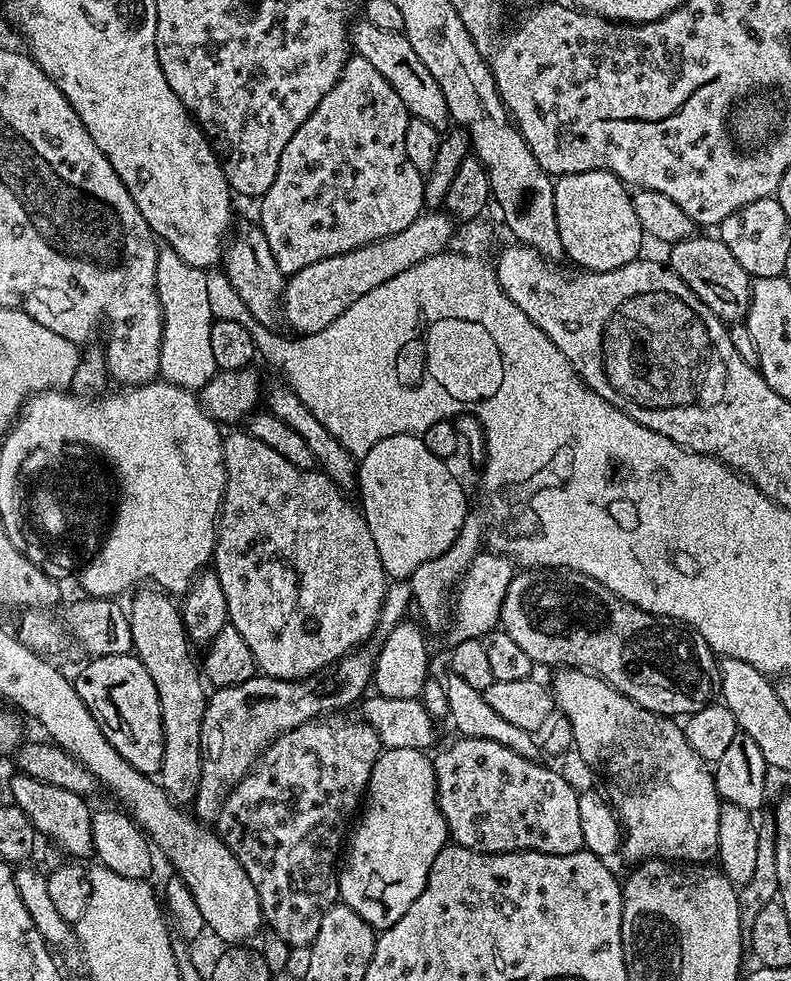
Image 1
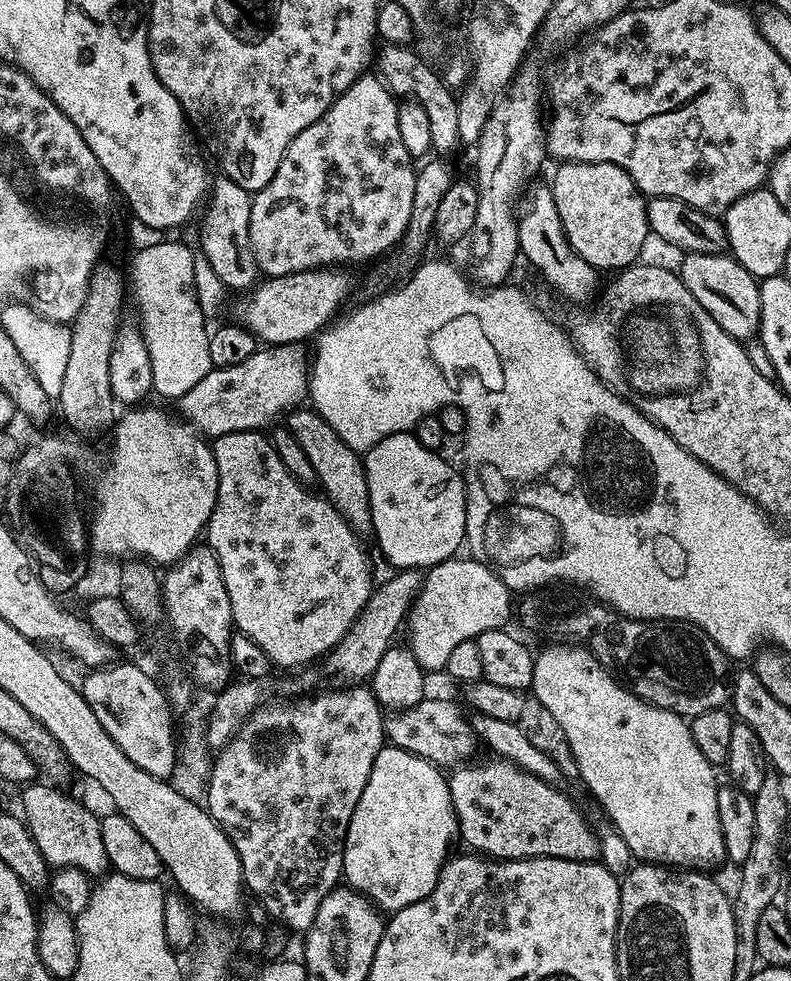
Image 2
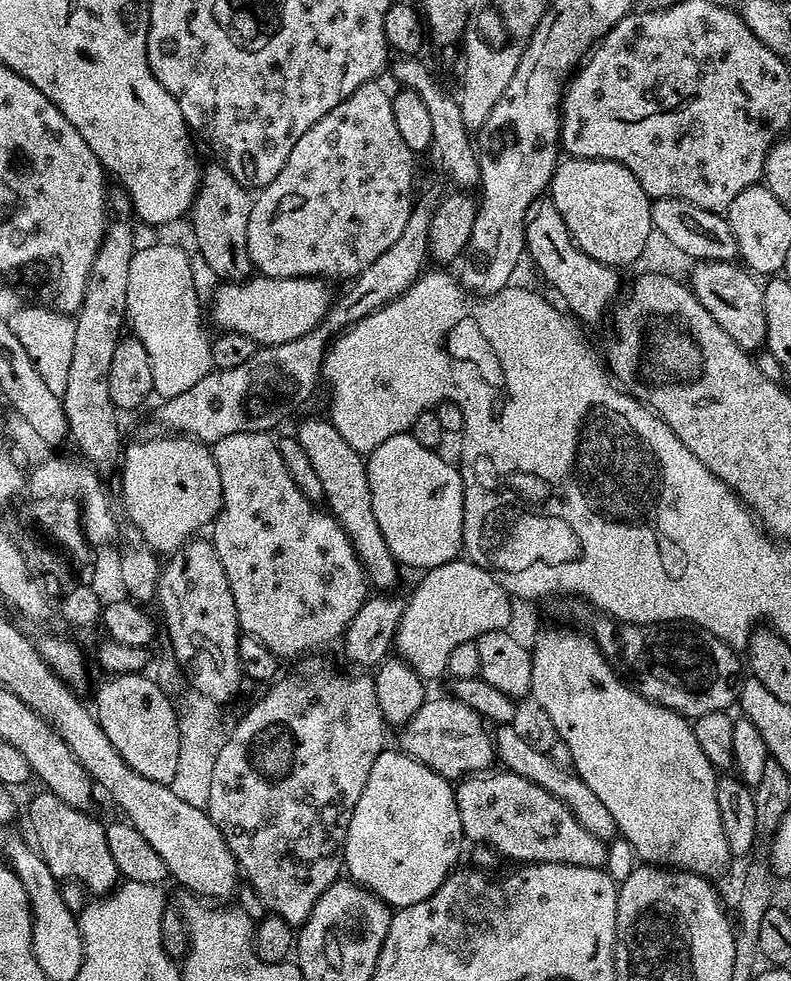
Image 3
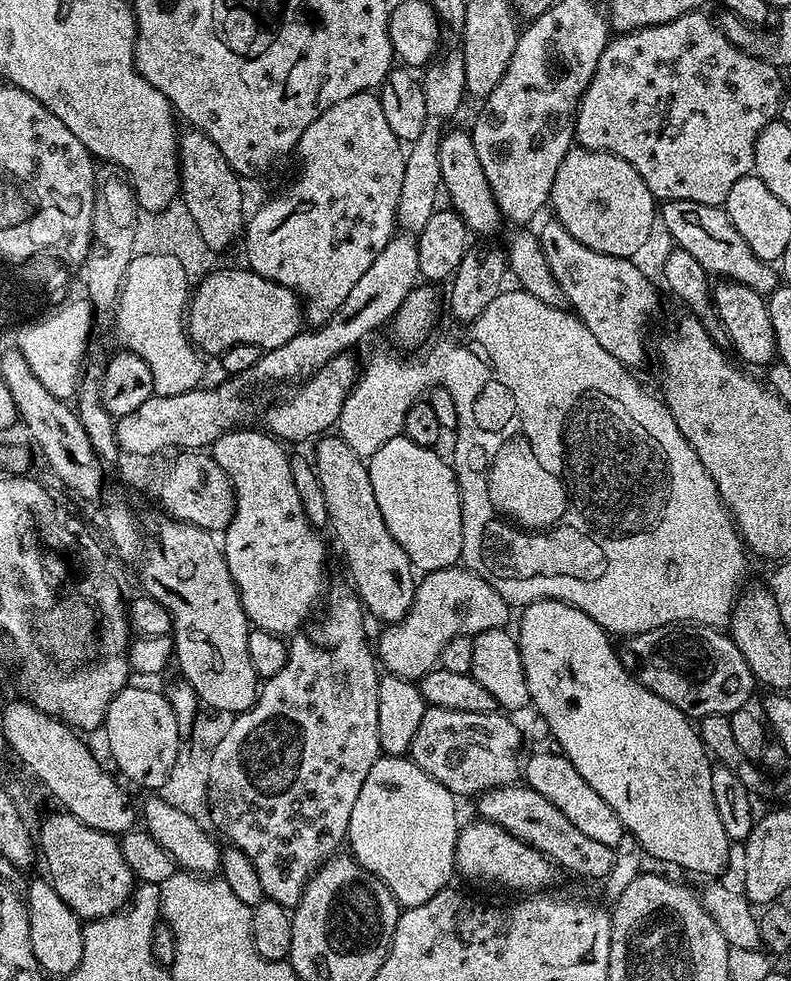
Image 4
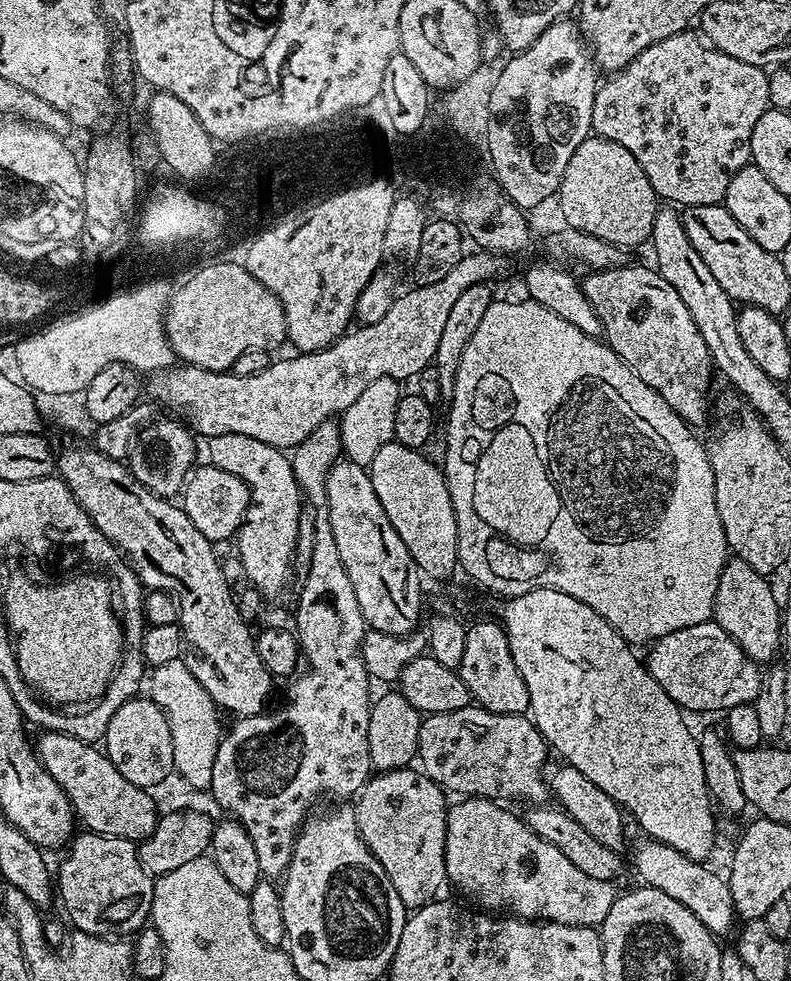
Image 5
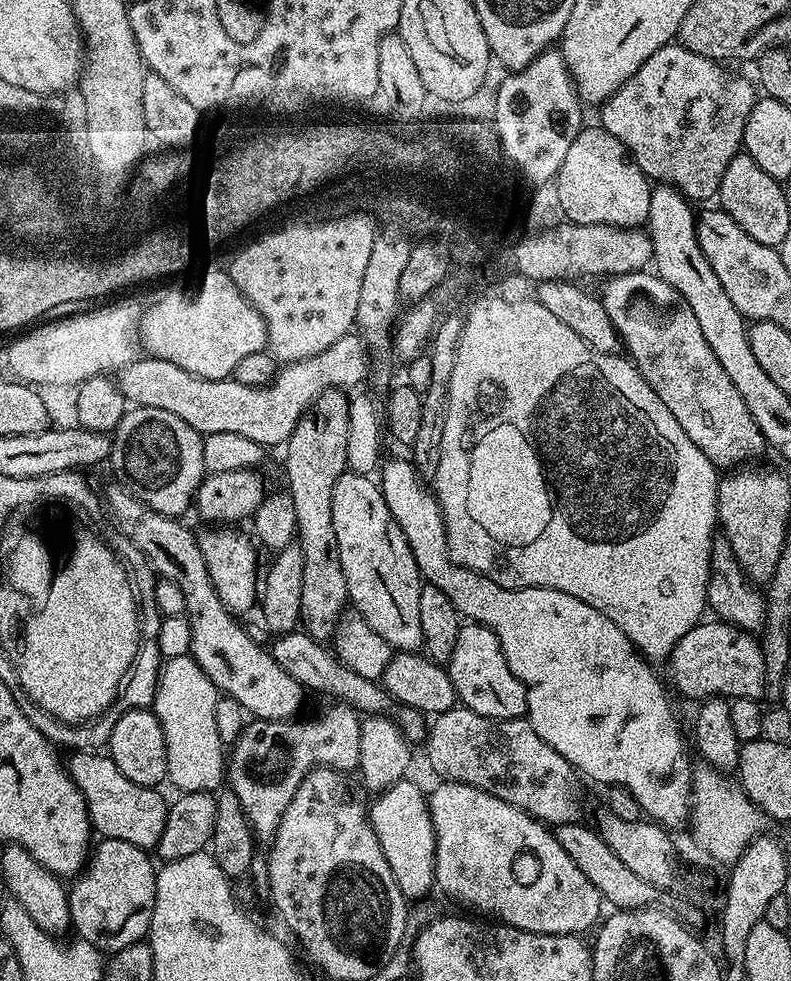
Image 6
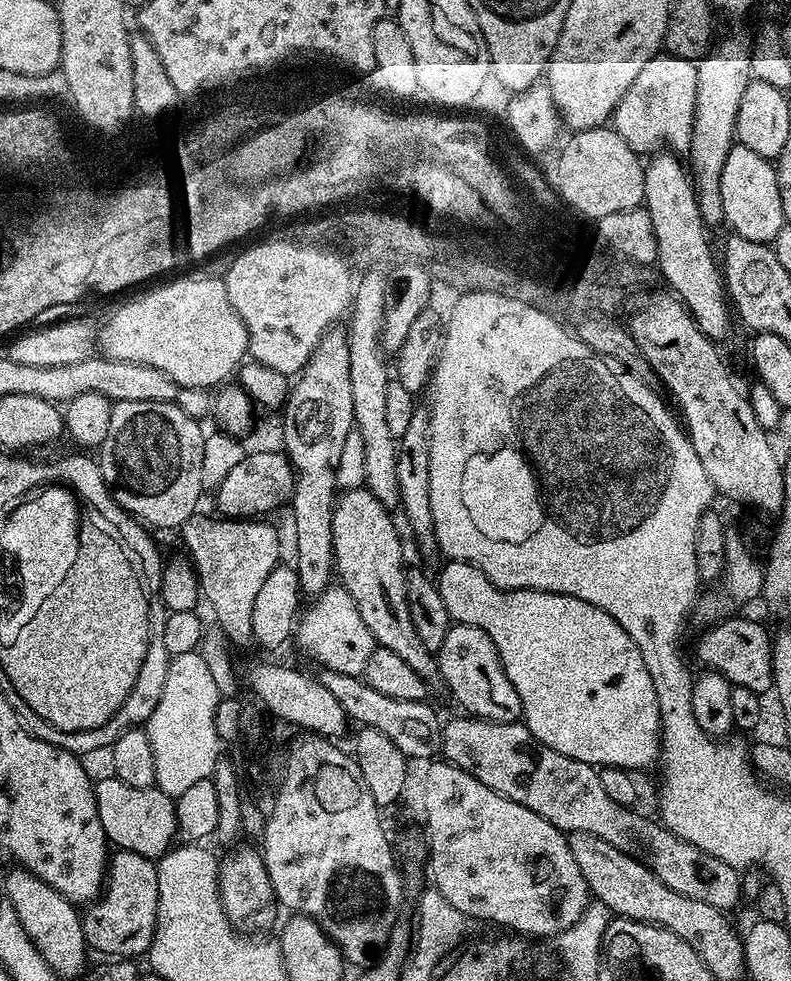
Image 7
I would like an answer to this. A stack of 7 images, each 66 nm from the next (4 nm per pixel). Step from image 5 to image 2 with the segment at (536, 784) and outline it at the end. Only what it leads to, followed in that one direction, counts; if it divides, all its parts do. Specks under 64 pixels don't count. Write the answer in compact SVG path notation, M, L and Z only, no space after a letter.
M425 698L409 708L389 711L384 717L384 734L391 747L418 754L418 758L426 758L437 766L459 765L478 748L476 734L469 719L460 713L458 705L451 704L448 700Z

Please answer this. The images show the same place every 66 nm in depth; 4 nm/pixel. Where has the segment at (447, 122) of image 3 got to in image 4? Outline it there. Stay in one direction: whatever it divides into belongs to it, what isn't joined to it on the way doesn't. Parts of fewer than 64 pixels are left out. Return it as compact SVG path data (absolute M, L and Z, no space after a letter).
M456 128L453 132L450 130L444 132L444 137L440 143L440 153L438 154L438 162L442 162L442 178L440 183L443 191L448 192L447 203L453 212L456 212L462 218L462 222L466 222L469 233L480 236L486 236L490 230L496 230L502 225L502 217L500 207L494 198L494 194L490 190L490 182L486 182L486 170L482 170L482 162L478 162L478 150L474 150L474 142L472 141L471 131Z

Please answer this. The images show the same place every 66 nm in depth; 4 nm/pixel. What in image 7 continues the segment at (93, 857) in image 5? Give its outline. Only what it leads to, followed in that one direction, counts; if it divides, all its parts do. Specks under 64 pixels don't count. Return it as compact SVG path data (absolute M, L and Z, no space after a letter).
M116 850L108 861L108 874L99 897L83 909L84 941L104 958L139 958L148 951L158 918L157 861L150 856Z

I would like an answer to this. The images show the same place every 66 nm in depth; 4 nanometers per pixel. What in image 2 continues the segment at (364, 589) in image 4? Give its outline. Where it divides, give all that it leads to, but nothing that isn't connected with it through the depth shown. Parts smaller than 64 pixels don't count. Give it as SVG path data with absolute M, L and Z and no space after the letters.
M297 406L291 409L286 416L286 427L290 434L294 434L294 438L298 438L298 446L302 446L306 458L310 458L310 466L314 466L314 474L318 484L321 484L319 487L323 495L328 497L328 501L347 518L353 528L371 529L370 494L361 453L346 446L346 442L338 438L334 426L330 426L330 422L326 422L326 418L319 416L311 407Z

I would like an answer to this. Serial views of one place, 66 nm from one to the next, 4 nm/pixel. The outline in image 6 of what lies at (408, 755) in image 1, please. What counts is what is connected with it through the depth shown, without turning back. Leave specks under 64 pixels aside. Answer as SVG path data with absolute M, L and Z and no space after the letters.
M411 779L399 780L393 788L379 793L375 797L376 801L371 801L368 809L368 819L372 821L373 828L376 829L376 836L380 839L380 844L384 848L386 858L390 862L390 870L402 890L405 900L415 902L420 900L428 891L434 888L435 881L435 830L432 825L431 814L429 812L429 801L426 799L426 792L416 784L411 784Z

